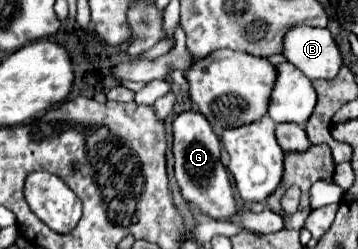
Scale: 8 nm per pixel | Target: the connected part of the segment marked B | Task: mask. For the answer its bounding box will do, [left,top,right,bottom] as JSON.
[282,26,342,80]

